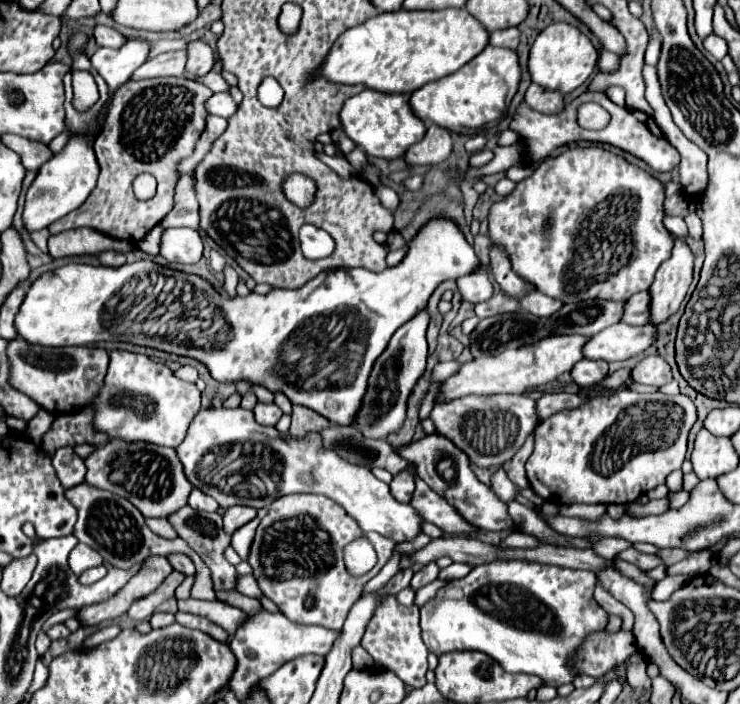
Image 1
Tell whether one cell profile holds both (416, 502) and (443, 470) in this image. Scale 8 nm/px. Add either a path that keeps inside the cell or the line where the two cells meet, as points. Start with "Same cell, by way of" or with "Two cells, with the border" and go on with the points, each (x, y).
Two cells, with the border (418, 476), (435, 493), (446, 499), (467, 523), (477, 528), (477, 531)

